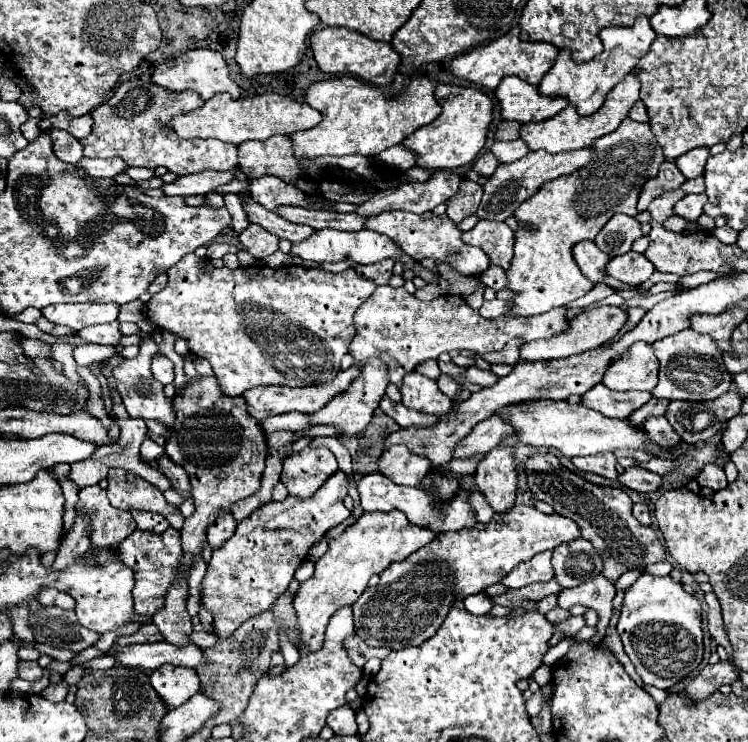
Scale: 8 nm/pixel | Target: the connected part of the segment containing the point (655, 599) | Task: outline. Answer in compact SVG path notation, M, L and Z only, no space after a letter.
M643 573L625 591L617 631L643 683L655 685L657 689L671 689L677 681L691 675L703 659L701 603L685 593L681 583L671 577Z

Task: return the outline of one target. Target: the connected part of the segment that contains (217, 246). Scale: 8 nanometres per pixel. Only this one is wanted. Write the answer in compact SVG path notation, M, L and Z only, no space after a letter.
M211 243L207 247L207 259L221 259L225 253L237 254L240 250L233 245L225 245L225 243Z

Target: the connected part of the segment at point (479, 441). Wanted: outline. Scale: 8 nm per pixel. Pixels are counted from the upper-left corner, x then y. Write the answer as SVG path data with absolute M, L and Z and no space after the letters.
M497 413L473 427L473 431L457 443L453 457L471 457L473 453L487 453L497 447L505 437L513 433L513 427Z

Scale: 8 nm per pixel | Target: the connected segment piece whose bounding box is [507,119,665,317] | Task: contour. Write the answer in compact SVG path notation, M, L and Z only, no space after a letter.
M625 119L613 133L603 135L593 143L595 157L593 161L571 175L559 177L557 181L549 181L543 185L539 193L529 197L515 215L517 219L517 231L515 231L515 257L511 261L511 267L507 269L507 289L515 291L515 297L507 301L509 305L509 315L513 317L531 317L531 315L541 315L553 307L559 305L569 305L571 301L583 297L587 291L593 289L593 283L585 279L581 273L579 265L575 263L571 249L575 243L581 239L595 239L599 229L615 215L615 213L627 213L631 217L637 215L637 197L641 191L641 185L649 179L655 177L659 171L659 165L665 161L663 151L653 137L651 129L647 123L637 123L633 119Z

